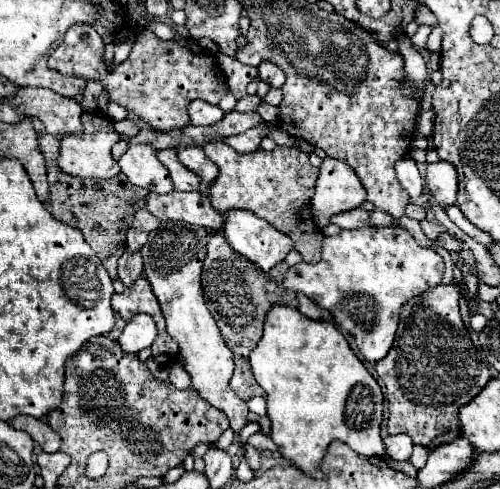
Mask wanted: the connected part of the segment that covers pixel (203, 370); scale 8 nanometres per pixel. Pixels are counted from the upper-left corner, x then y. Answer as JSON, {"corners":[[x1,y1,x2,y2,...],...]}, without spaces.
{"corners":[[166,222,162,228,150,232,148,242,144,244,144,276,152,286,152,292,160,304,160,310,166,318,166,332,178,342,180,356,184,360,184,370,190,374,192,388,214,408,222,410,230,420,230,430,240,434,246,426,248,406,240,400,230,388,230,378,234,370,234,358,230,348,224,344,224,338,212,318,200,286,202,260,206,258,208,232,186,222]]}

